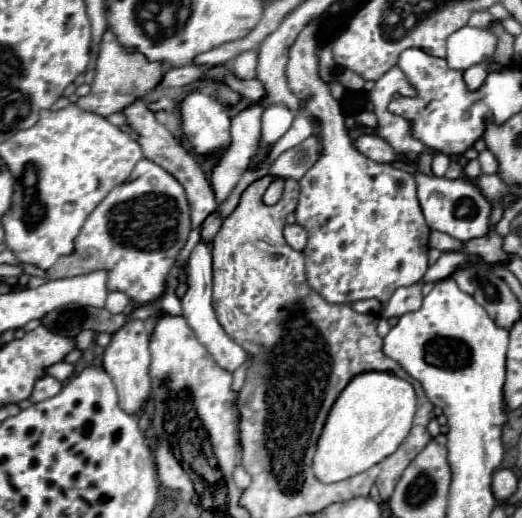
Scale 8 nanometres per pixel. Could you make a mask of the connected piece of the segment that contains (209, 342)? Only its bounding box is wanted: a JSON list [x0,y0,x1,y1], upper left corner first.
[182,241,248,373]

